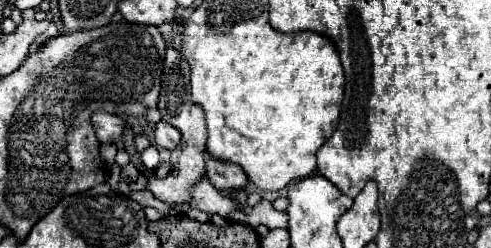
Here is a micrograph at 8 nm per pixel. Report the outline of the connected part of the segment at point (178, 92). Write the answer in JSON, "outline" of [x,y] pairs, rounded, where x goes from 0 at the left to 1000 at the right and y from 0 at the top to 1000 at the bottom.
{"outline":[[[342,194],[338,202],[338,250],[334,250],[334,306],[330,306],[330,363],[326,363],[326,411],[322,444],[330,460],[330,484],[350,500],[367,524],[371,573],[350,613],[350,685],[338,718],[310,710],[301,726],[301,766],[330,815],[358,823],[358,815],[383,815],[387,806],[387,750],[407,726],[420,702],[411,613],[420,605],[420,500],[415,500],[415,452],[407,419],[391,411],[387,379],[387,266],[379,266],[367,202]]]}

